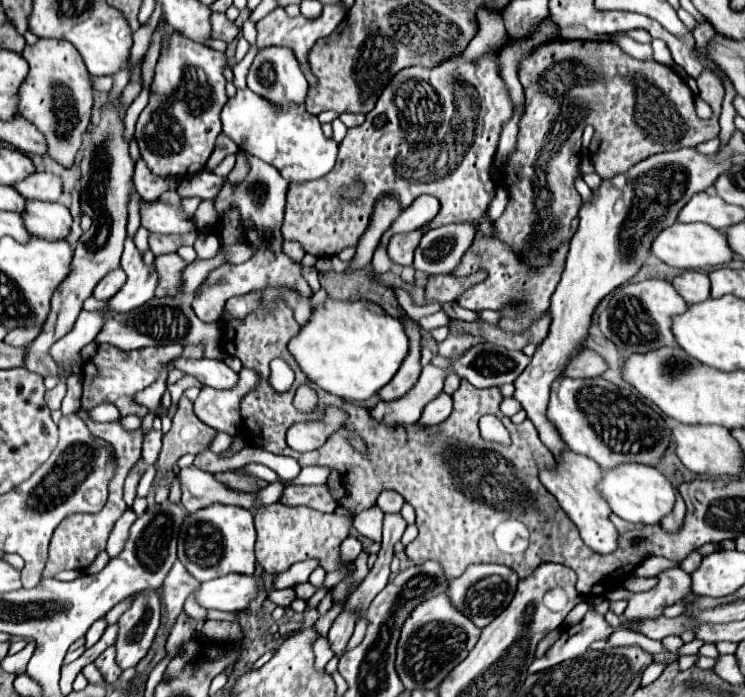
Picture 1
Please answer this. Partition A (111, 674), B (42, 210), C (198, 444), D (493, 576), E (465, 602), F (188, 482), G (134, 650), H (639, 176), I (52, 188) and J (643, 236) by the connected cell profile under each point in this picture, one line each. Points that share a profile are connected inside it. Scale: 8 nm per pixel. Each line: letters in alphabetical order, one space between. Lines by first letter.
A
B
C
D E
F
G
H J
I

